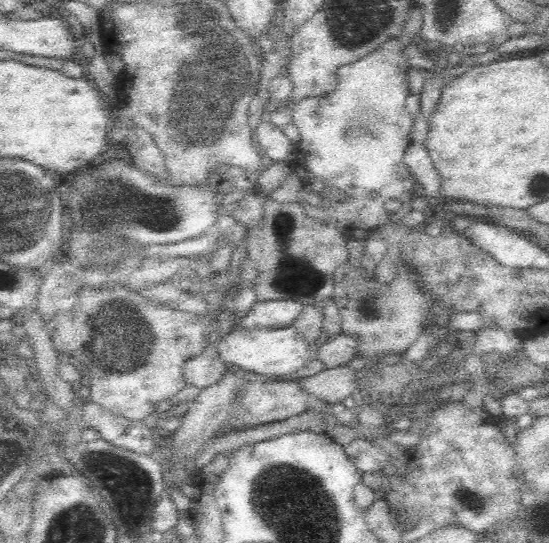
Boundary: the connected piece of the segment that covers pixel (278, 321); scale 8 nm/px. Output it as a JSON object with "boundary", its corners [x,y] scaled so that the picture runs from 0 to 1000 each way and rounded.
{"boundary":[[[497,549],[497,552],[464,552],[454,567],[450,582],[432,593],[443,597],[446,608],[472,604],[523,604],[534,600],[534,589],[552,575],[552,560],[534,549]]]}

